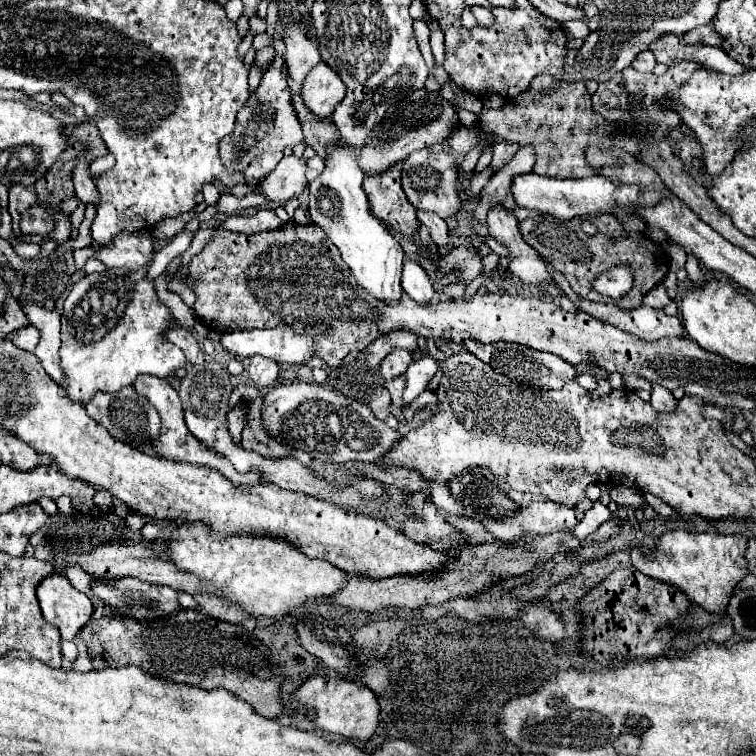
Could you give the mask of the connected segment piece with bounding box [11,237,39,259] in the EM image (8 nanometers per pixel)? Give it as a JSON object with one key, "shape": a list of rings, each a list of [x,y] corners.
{"shape":[[[13,237],[13,243],[11,243],[13,247],[15,247],[15,253],[19,255],[19,257],[37,257],[39,255],[39,245],[35,245],[35,243],[23,243],[23,241],[17,241],[15,237]]]}

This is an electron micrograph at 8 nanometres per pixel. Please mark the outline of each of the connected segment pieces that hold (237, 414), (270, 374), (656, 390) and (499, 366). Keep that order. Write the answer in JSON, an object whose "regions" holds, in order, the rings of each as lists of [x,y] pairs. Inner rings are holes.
{"regions":[[[[235,405],[227,415],[227,427],[236,443],[241,443],[241,433],[245,427],[245,405]]],[[[255,355],[249,359],[249,377],[259,389],[267,389],[277,381],[279,375],[279,365],[271,359],[265,359],[261,355]]],[[[655,383],[651,391],[651,407],[659,413],[673,413],[677,407],[677,399],[671,395],[669,389]]],[[[465,341],[463,347],[467,351],[471,351],[473,355],[477,355],[483,363],[491,365],[493,369],[497,369],[499,373],[507,375],[509,379],[519,379],[519,383],[523,385],[533,385],[533,387],[543,387],[543,389],[561,389],[561,385],[565,385],[565,381],[569,379],[577,379],[579,371],[569,365],[567,361],[563,361],[561,357],[557,355],[551,355],[551,353],[543,353],[543,351],[535,351],[535,349],[529,349],[525,345],[509,345],[509,343],[501,343],[501,345],[483,345],[479,341]]]]}

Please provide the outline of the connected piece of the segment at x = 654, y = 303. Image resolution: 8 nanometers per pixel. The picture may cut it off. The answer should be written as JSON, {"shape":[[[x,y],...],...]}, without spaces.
{"shape":[[[657,285],[655,289],[651,289],[651,291],[645,295],[645,299],[643,299],[643,303],[645,303],[645,305],[655,307],[655,309],[663,309],[669,301],[671,301],[671,299],[667,297],[667,293],[665,293],[665,287],[663,287],[663,285]]]}

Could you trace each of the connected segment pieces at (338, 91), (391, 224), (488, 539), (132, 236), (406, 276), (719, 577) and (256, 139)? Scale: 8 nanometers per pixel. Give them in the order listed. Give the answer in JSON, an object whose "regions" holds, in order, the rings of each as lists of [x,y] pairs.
{"regions":[[[[321,61],[309,71],[309,77],[305,77],[301,97],[315,117],[325,119],[331,117],[335,105],[345,97],[345,85],[339,75]]],[[[397,163],[381,175],[365,175],[363,191],[369,199],[369,213],[379,217],[391,233],[401,233],[413,241],[419,225],[415,209],[401,189],[401,167],[403,163]]],[[[445,515],[445,521],[453,523],[453,527],[459,525],[459,529],[471,539],[471,543],[475,545],[483,545],[483,543],[503,543],[503,541],[497,541],[479,521],[475,519],[467,519],[467,517],[453,517],[453,515]]],[[[121,233],[111,245],[99,249],[97,259],[107,267],[139,269],[147,267],[153,259],[153,249],[143,233]]],[[[407,257],[403,261],[403,281],[401,281],[401,285],[403,285],[403,291],[413,301],[417,301],[421,305],[427,305],[433,299],[435,291],[433,291],[433,285],[431,285],[427,271],[419,263],[415,263]]],[[[669,531],[659,537],[651,555],[643,555],[639,547],[631,549],[633,565],[647,577],[669,583],[689,597],[691,603],[701,605],[713,615],[725,615],[727,603],[739,585],[739,581],[749,573],[745,561],[747,539],[741,535],[721,535],[721,533],[694,533],[691,531]]],[[[275,57],[273,67],[263,75],[257,91],[247,99],[245,107],[237,113],[237,123],[231,135],[219,143],[219,157],[223,165],[235,173],[245,173],[245,185],[255,187],[261,177],[275,169],[281,161],[283,151],[303,141],[301,123],[297,121],[295,109],[291,105],[291,89],[281,73],[283,59]]]]}

